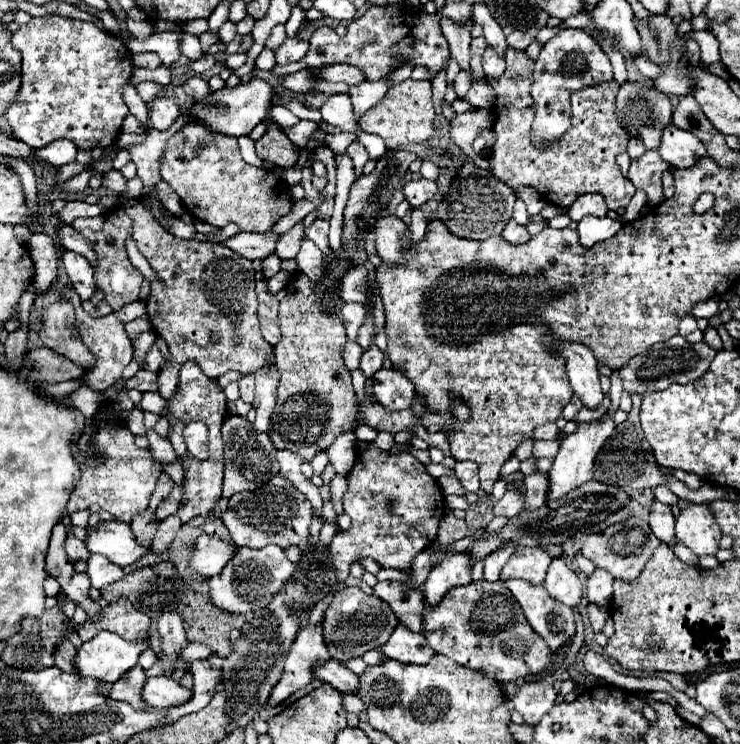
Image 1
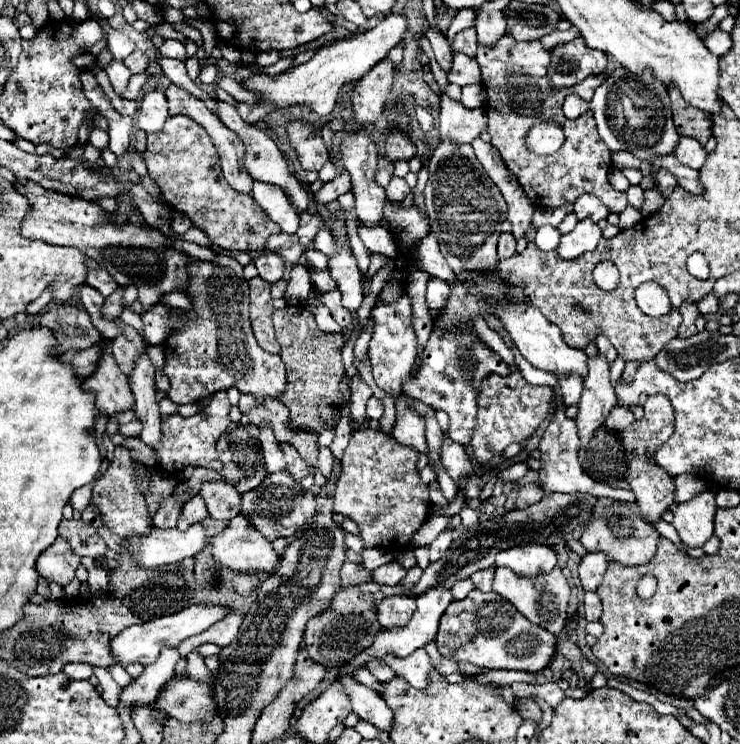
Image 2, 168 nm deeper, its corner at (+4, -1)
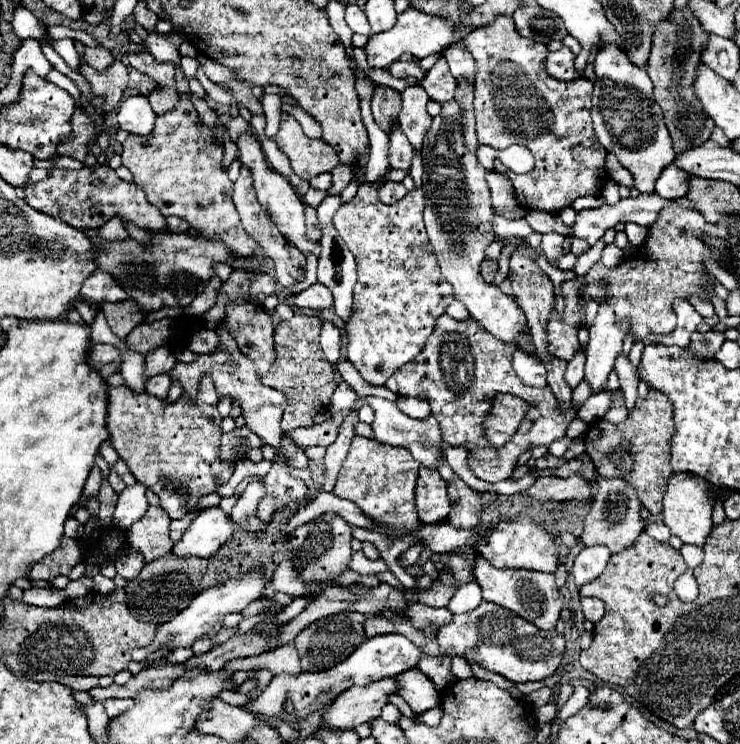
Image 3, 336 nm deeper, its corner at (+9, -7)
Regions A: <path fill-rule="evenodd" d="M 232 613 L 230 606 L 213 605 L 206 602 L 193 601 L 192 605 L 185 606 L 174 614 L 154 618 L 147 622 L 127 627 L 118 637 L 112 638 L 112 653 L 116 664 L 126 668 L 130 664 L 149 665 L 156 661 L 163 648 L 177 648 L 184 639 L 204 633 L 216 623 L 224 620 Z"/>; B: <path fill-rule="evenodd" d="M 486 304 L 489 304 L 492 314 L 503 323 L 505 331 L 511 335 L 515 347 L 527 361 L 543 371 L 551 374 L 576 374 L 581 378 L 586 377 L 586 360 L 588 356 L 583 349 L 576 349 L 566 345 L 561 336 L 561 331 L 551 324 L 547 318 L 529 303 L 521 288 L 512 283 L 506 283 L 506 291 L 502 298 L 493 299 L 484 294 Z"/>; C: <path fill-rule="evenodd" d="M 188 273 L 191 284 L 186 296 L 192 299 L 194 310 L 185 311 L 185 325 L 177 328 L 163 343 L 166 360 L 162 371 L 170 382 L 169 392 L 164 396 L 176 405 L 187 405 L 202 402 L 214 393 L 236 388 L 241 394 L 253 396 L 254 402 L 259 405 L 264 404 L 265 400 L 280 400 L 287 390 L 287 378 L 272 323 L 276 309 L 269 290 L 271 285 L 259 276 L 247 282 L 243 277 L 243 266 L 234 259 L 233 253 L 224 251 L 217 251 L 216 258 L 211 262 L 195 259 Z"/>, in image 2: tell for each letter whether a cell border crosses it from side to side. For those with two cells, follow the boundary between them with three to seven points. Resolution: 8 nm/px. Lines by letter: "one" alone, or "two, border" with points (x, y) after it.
A: one
B: one
C: two, border (248, 282), (248, 319), (252, 334), (256, 342), (267, 352), (279, 354)

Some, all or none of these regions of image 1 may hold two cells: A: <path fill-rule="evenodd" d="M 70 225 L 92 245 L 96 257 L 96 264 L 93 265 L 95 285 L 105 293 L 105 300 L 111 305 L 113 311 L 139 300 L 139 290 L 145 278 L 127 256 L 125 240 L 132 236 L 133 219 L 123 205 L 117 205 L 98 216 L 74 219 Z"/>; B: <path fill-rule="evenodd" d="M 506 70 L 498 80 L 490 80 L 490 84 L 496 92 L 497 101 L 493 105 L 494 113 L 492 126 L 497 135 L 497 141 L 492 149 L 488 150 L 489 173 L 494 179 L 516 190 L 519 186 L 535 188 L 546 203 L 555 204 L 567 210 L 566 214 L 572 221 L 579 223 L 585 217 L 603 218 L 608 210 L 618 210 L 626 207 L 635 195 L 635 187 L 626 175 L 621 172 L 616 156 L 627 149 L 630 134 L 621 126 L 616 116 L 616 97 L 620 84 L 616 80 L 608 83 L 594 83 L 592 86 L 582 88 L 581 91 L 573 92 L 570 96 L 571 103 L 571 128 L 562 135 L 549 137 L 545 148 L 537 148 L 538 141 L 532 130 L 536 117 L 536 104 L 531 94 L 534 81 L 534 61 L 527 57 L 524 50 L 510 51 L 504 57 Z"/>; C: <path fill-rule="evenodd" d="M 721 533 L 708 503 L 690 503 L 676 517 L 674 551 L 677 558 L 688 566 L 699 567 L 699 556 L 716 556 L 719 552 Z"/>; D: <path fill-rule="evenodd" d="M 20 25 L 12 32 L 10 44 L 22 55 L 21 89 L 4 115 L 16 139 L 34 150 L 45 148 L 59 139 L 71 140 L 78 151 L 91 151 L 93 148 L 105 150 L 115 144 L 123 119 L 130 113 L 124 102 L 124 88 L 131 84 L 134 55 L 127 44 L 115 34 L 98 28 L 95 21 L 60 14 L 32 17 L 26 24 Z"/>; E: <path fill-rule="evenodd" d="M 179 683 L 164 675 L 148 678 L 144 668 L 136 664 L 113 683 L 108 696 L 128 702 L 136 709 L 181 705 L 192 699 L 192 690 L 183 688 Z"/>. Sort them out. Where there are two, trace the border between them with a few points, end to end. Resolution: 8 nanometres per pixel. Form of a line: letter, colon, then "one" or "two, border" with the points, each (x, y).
A: one
B: two, border (565, 208), (579, 195), (595, 192), (604, 199), (608, 209)
C: two, border (676, 541), (681, 541), (698, 556)
D: one
E: two, border (147, 677), (141, 686), (139, 697), (148, 705)

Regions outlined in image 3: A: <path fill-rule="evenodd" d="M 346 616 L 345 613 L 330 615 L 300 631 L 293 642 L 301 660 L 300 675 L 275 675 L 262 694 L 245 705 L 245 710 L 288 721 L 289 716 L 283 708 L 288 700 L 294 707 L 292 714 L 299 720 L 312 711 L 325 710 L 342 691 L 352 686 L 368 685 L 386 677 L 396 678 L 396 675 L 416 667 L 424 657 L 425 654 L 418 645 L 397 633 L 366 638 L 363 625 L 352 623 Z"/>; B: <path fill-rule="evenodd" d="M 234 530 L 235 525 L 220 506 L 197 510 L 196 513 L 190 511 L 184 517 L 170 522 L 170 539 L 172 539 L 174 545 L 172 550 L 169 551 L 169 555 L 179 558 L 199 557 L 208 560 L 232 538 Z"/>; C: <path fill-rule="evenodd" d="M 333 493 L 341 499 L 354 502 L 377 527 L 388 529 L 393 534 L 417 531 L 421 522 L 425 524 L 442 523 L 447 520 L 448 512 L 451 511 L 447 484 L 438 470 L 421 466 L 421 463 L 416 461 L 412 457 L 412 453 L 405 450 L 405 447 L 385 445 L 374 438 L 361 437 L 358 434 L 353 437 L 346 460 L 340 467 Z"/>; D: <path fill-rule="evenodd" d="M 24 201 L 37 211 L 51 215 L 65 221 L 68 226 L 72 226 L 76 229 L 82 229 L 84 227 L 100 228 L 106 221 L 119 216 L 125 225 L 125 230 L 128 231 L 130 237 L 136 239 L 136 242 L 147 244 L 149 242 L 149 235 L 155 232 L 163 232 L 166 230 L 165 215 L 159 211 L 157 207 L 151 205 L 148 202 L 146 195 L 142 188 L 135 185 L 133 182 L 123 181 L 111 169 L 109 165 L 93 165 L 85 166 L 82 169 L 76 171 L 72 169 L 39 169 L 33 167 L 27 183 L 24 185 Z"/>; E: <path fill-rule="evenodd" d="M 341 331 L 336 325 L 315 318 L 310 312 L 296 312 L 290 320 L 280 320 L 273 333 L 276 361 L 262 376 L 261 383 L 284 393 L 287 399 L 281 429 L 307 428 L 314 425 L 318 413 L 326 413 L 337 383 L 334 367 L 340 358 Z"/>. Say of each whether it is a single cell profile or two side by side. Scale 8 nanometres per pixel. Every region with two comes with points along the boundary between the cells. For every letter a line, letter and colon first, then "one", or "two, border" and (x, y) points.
A: two, border (365, 637), (350, 654), (333, 666), (318, 671), (302, 672)
B: two, border (196, 513), (183, 535), (174, 544)
C: two, border (420, 465), (416, 476), (414, 494), (416, 513), (420, 522)
D: one
E: two, border (321, 322), (318, 330), (319, 347), (324, 357), (333, 365)

